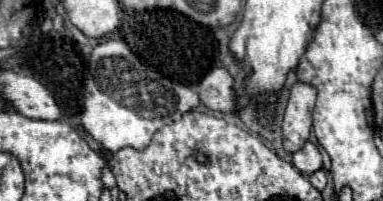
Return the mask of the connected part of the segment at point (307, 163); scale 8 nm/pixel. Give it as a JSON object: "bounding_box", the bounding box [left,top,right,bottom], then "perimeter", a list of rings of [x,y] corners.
{"bounding_box":[292,141,322,175],"perimeter":[[[308,141],[300,151],[292,153],[292,163],[300,173],[312,175],[322,169],[322,155],[320,155],[318,147]]]}

